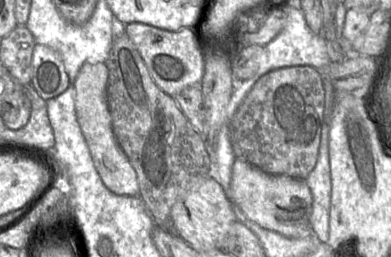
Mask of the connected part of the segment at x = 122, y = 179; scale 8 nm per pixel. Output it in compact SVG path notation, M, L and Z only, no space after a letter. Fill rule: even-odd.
M85 63L75 79L76 115L94 165L105 186L116 195L139 196L137 174L119 145L107 102L108 68L105 63Z

